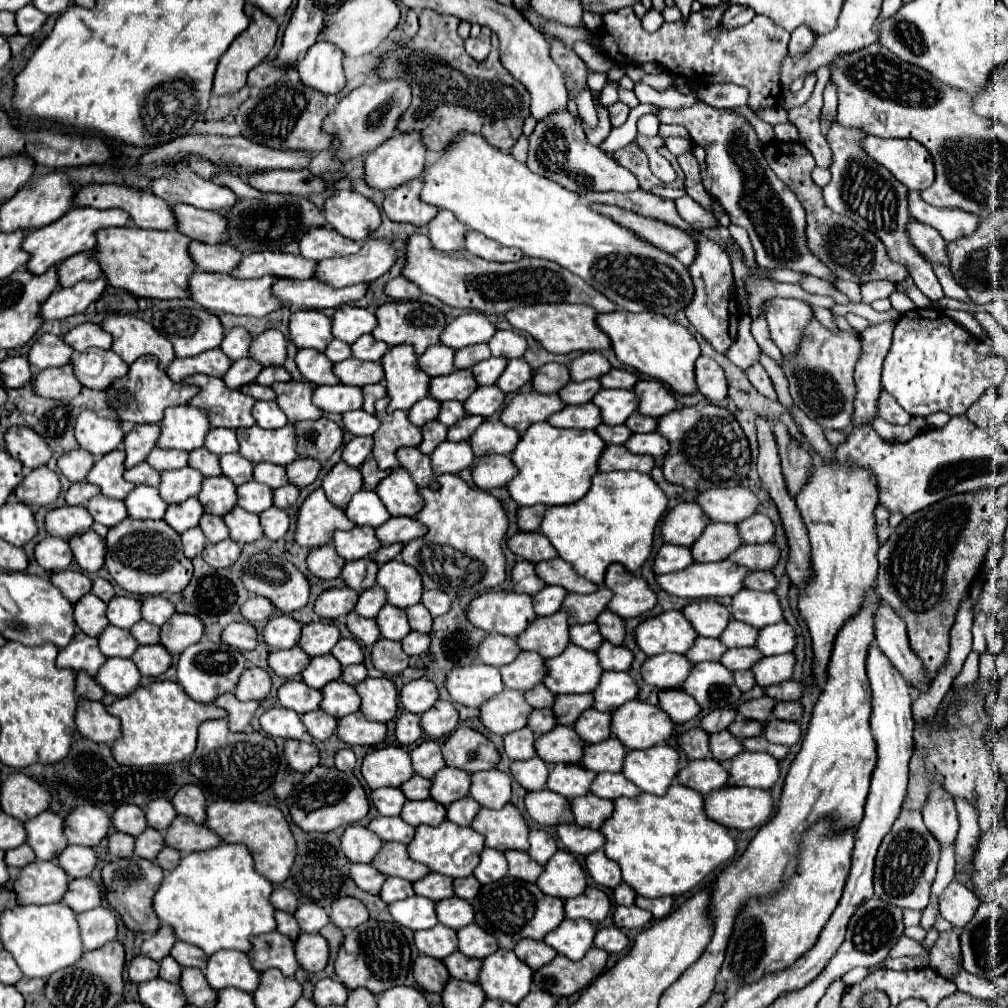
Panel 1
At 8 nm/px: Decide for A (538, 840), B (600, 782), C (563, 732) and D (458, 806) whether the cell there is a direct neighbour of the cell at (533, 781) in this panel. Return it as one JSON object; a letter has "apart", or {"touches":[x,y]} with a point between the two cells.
{"A":"apart","B":"apart","C":{"touches":[543,759]},"D":"apart"}

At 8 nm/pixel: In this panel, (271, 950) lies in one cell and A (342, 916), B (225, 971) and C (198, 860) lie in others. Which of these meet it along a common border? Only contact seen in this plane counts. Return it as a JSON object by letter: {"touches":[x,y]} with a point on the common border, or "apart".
{"A":"apart","B":{"touches":[253,965]},"C":{"touches":[257,936]}}

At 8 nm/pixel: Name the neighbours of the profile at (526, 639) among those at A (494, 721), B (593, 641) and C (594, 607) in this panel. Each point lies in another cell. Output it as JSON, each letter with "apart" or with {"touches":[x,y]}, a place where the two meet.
{"A":"apart","B":{"touches":[568,635]},"C":{"touches":[567,614]}}

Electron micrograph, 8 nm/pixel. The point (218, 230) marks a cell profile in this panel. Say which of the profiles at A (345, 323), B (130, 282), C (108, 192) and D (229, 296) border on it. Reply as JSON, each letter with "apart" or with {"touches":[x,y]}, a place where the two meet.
{"A":"apart","B":{"touches":[183,233]},"C":{"touches":[174,215]},"D":"apart"}

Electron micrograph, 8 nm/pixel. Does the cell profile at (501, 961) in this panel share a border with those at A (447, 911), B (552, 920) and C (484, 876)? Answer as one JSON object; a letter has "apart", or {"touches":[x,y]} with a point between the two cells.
{"A":"apart","B":{"touches":[506,949]},"C":"apart"}

